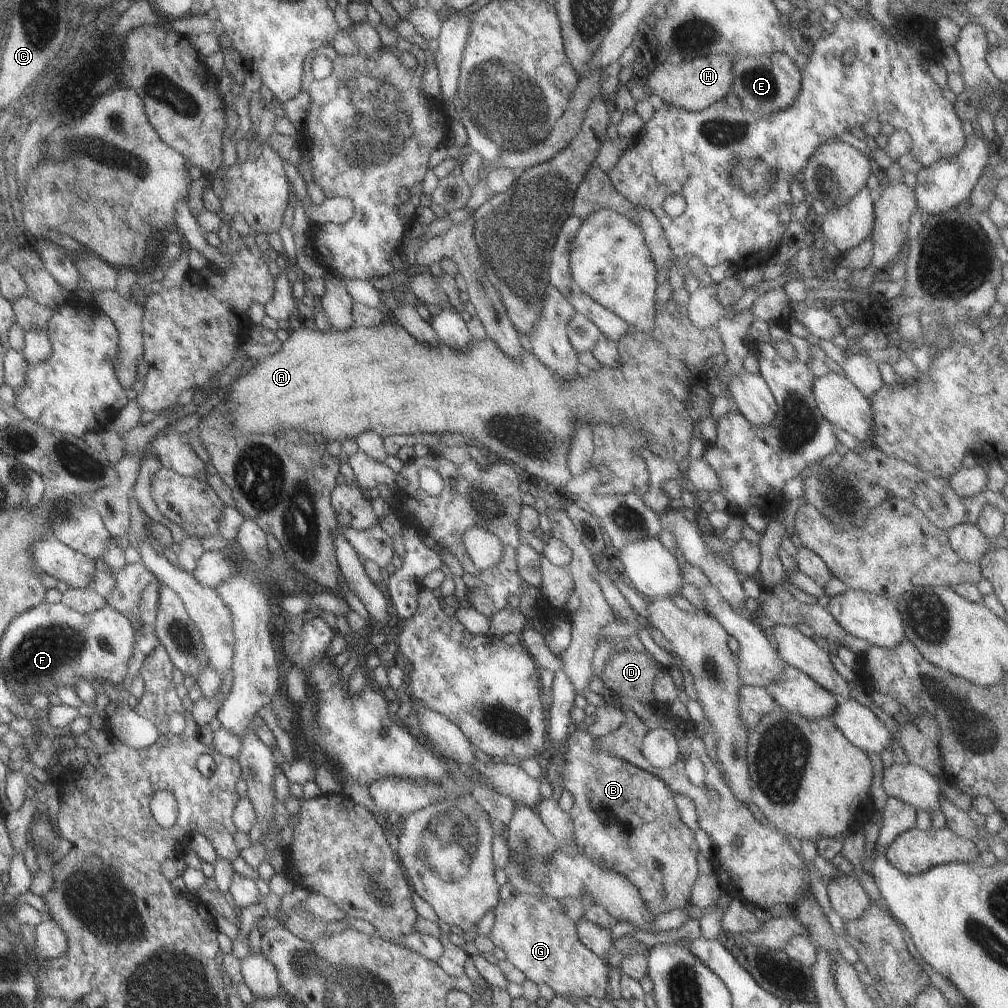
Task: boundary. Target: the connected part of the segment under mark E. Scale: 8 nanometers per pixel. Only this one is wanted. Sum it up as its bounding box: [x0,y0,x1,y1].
[730,52,801,117]

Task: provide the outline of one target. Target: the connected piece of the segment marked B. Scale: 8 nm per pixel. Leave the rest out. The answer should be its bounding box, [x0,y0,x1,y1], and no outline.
[560,728,699,917]

